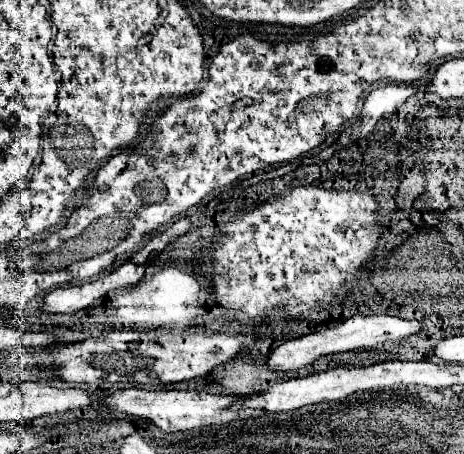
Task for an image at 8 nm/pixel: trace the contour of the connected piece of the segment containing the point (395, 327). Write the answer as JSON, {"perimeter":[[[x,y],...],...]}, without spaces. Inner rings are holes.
{"perimeter":[[[353,316],[349,320],[339,322],[335,328],[321,328],[319,332],[313,332],[309,336],[301,336],[289,342],[279,344],[273,348],[267,356],[267,368],[273,372],[295,372],[299,368],[305,368],[327,354],[339,354],[339,352],[351,352],[361,348],[371,348],[375,344],[387,342],[387,340],[401,340],[413,334],[419,334],[421,322],[419,320],[403,320],[397,316]]]}

